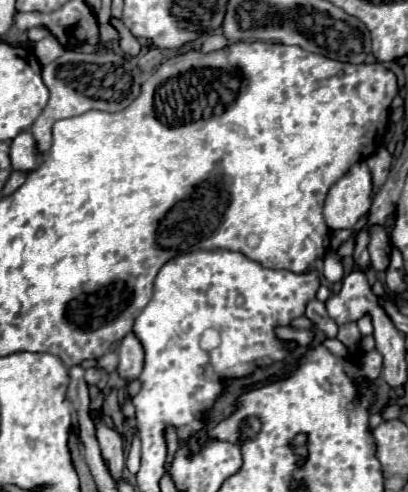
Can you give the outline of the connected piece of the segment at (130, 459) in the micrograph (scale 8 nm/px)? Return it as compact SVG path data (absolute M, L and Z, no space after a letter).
M133 432L131 434L131 444L129 444L129 452L127 452L127 468L135 474L139 470L139 456L141 456L141 444L139 444L139 436Z

